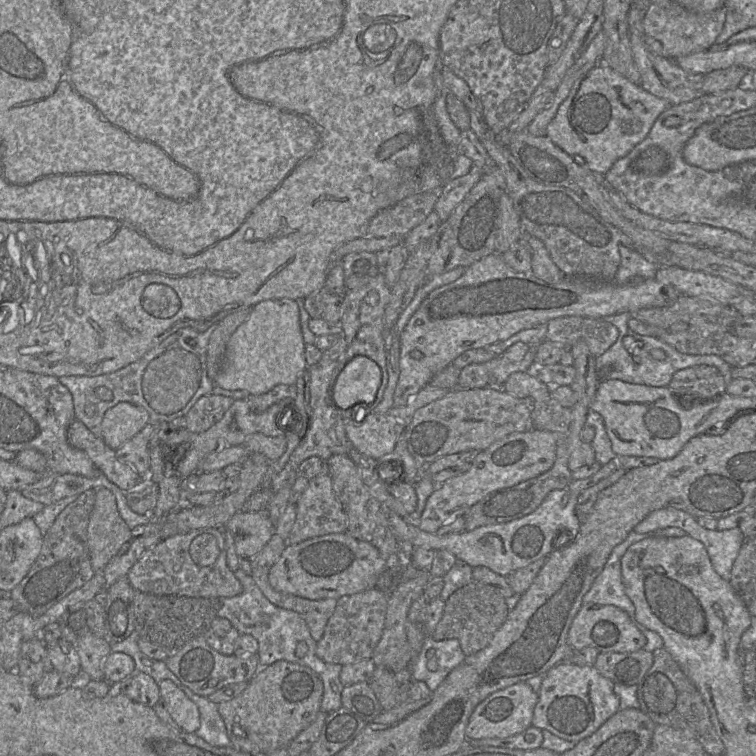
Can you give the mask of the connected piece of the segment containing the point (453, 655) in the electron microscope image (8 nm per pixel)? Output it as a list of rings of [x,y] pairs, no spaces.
[[[427,636],[420,653],[410,666],[411,678],[413,682],[425,682],[433,692],[465,658],[459,640],[437,641]]]

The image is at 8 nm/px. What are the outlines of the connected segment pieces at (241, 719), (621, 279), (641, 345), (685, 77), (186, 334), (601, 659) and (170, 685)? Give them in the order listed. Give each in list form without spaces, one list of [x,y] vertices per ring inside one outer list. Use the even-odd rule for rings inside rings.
[[[279,660],[262,667],[236,698],[218,704],[218,712],[228,727],[238,725],[244,746],[232,746],[246,753],[270,753],[287,746],[316,719],[320,712],[323,682],[306,666]]]
[[[620,245],[619,253],[621,263],[613,279],[613,283],[617,285],[627,285],[630,282],[634,282],[633,279],[654,278],[660,267],[646,260],[639,252],[632,248]]]
[[[620,313],[604,316],[601,318],[604,321],[614,325],[618,329],[619,335],[616,342],[609,349],[607,349],[602,355],[596,357],[595,368],[599,381],[618,379],[632,384],[642,384],[653,387],[667,387],[673,380],[672,378],[675,372],[685,368],[697,367],[701,365],[714,366],[719,371],[718,375],[728,377],[729,371],[732,367],[721,357],[712,354],[688,355],[680,353],[674,347],[666,344],[658,338],[640,335],[633,332],[628,327],[628,321],[631,318],[631,313]],[[626,336],[630,336],[635,339],[635,349],[633,349],[631,353],[628,352],[623,345],[623,339]],[[653,349],[661,349],[666,355],[665,359],[662,361],[653,359],[650,355],[650,352]]]
[[[631,7],[628,13],[630,43],[637,68],[641,75],[641,86],[658,98],[667,100],[671,106],[692,101],[702,95],[704,75],[689,73],[678,66],[674,60],[657,56],[649,51],[644,43],[643,19],[645,11]]]
[[[217,324],[212,325],[204,332],[193,328],[179,329],[164,339],[157,346],[149,350],[138,361],[133,362],[115,372],[97,376],[61,376],[57,379],[71,393],[75,411],[75,419],[81,421],[96,437],[102,438],[101,424],[105,412],[120,402],[129,402],[144,408],[150,416],[150,422],[168,427],[170,430],[185,428],[185,416],[191,407],[204,395],[212,394],[214,380],[207,373],[207,348],[210,337]],[[93,404],[96,414],[92,417],[86,415],[85,407]]]
[[[644,649],[630,652],[599,653],[594,667],[614,684],[637,685],[653,664],[653,654]]]
[[[171,680],[159,683],[161,701],[172,719],[187,733],[195,733],[200,727],[197,705]]]

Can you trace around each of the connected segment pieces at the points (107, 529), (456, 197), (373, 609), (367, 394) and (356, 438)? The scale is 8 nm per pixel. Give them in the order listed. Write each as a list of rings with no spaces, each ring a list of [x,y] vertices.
[[[105,487],[95,492],[87,539],[92,569],[99,572],[130,539],[131,530],[119,514],[114,494]]]
[[[473,164],[470,171],[459,178],[450,179],[442,188],[441,195],[435,204],[434,211],[442,222],[445,222],[454,209],[465,199],[471,189],[480,181],[485,168]]]
[[[378,588],[340,597],[318,641],[317,656],[324,662],[342,666],[371,659],[383,633],[387,601],[388,593]]]
[[[366,356],[354,357],[340,372],[332,388],[335,406],[348,409],[358,403],[374,402],[381,385],[382,372]]]
[[[389,412],[369,413],[362,421],[346,420],[345,428],[353,448],[377,459],[394,450],[403,424]]]

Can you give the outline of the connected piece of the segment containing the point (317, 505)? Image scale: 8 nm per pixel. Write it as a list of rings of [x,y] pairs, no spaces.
[[[329,473],[310,479],[308,486],[296,503],[296,521],[288,537],[288,545],[326,534],[343,533],[348,528],[348,516],[333,489]]]

